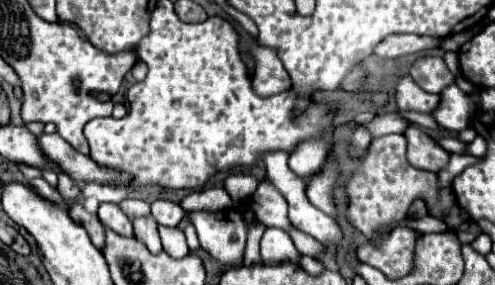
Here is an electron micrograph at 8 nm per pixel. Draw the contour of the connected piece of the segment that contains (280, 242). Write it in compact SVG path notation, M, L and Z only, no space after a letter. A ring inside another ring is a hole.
M266 229L260 241L262 261L266 265L280 263L300 263L300 251L294 247L294 241L284 229Z

